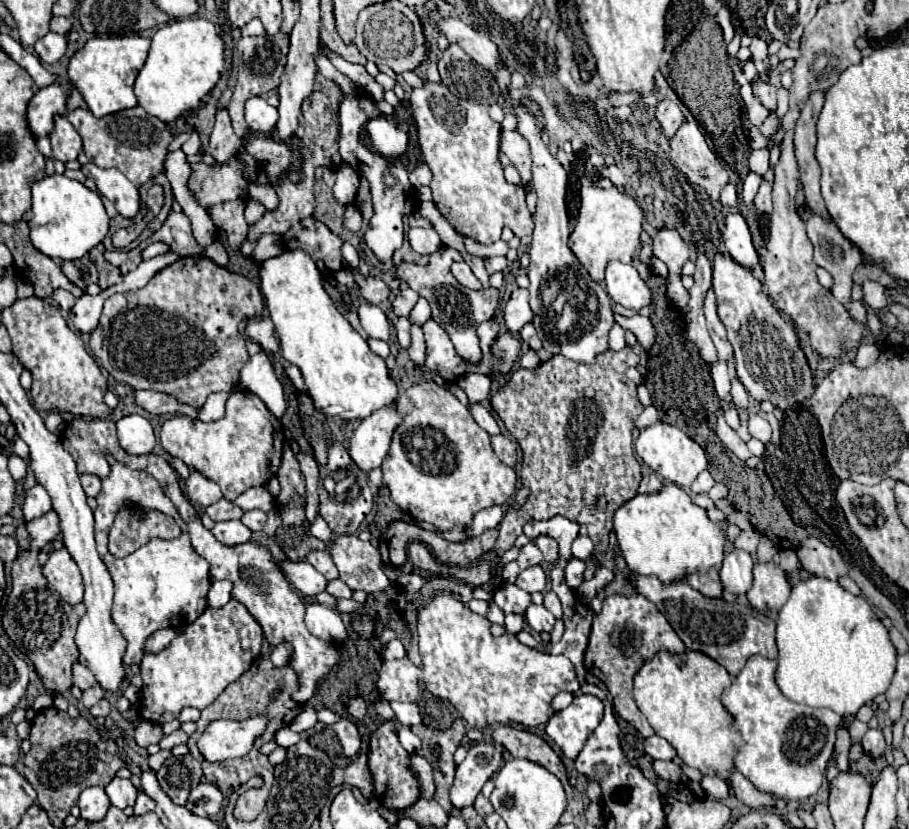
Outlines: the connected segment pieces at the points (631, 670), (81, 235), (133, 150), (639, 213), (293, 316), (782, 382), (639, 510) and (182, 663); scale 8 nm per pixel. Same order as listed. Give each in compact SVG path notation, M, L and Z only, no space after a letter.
M611 594L603 600L601 612L593 618L585 652L585 668L607 686L613 696L615 712L643 736L653 736L655 732L633 700L633 678L639 672L639 666L651 660L651 656L655 656L659 650L667 650L669 654L683 654L685 646L653 602L641 594L633 594L629 598Z
M45 176L33 184L33 208L29 228L33 246L49 256L61 260L83 258L91 248L103 242L109 232L109 216L97 192L91 192L77 180L67 176Z
M141 106L121 110L105 118L95 118L89 110L77 108L67 114L67 120L83 138L83 150L87 158L99 168L121 170L137 188L163 172L163 160L167 156L167 146L173 136L161 120L149 116Z
M585 184L581 188L579 218L569 236L569 248L593 280L603 280L603 270L609 260L633 260L633 254L641 250L643 220L645 214L641 206L627 192L621 192L617 186L597 188L593 184Z
M295 250L269 258L261 264L259 274L283 356L301 370L319 412L345 424L367 418L373 410L397 400L397 384L385 360L369 348L365 338L335 308L321 286L315 262L305 252Z
M717 254L713 260L713 290L717 296L717 312L727 328L727 338L733 346L733 364L739 382L745 386L745 390L751 394L757 402L771 402L775 408L787 412L793 406L805 404L815 394L815 384L811 376L811 368L807 364L807 358L799 346L799 338L795 332L795 326L787 322L767 300L767 296L761 292L761 282L753 276L749 268L743 268L737 264L729 254Z
M667 482L659 494L637 494L615 512L613 526L625 562L635 574L657 576L661 582L681 582L691 574L721 568L725 546L723 532L677 484Z
M231 598L223 608L207 608L193 624L185 628L183 634L171 642L169 648L157 654L145 654L141 660L141 718L155 724L165 724L175 720L185 706L209 706L217 694L249 670L261 652L261 642L261 626L235 598Z

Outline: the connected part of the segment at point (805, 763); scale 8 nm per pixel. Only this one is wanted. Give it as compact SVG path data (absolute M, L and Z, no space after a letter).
M751 656L747 660L745 668L741 670L741 674L733 678L733 684L721 696L725 710L733 716L733 728L745 740L745 746L735 756L735 768L759 792L771 794L773 798L805 800L805 798L817 794L817 790L823 784L827 762L833 754L835 730L837 730L837 724L841 722L841 718L829 708L809 708L809 706L801 706L801 704L787 700L775 682L775 672L777 672L775 660L767 660L763 656Z

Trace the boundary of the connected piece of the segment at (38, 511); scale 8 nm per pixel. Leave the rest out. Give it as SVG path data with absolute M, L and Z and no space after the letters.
M35 484L33 488L27 490L25 496L25 504L23 504L23 516L25 520L33 520L39 518L43 514L47 514L51 510L51 498L47 494L47 490L41 484Z

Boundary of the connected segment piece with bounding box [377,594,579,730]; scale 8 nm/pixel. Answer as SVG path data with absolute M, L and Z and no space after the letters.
M439 594L433 598L429 606L425 606L419 612L419 652L423 666L418 667L407 656L395 660L385 660L379 678L377 678L377 688L385 700L399 700L399 702L417 702L421 696L419 681L425 682L425 688L443 700L449 700L457 712L467 720L471 728L485 728L491 724L509 724L517 722L523 724L525 728L533 728L539 724L545 724L553 710L551 710L551 700L559 692L577 692L579 682L573 672L573 664L565 656L551 656L543 654L539 650L533 650L525 644L521 644L515 636L503 634L499 638L491 636L489 632L491 622L475 612L471 612L465 604L455 600L449 594Z

